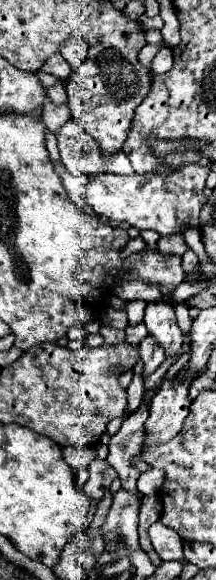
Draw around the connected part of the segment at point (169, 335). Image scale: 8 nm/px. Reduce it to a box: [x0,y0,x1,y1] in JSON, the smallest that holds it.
[143,298,183,356]

